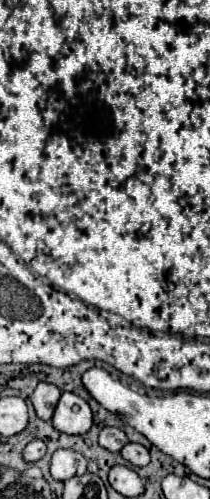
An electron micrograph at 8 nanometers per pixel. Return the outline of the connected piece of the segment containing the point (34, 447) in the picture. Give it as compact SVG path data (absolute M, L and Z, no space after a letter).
M32 440L32 442L24 448L24 460L26 460L26 462L38 462L44 454L46 454L46 444L44 444L42 440Z

